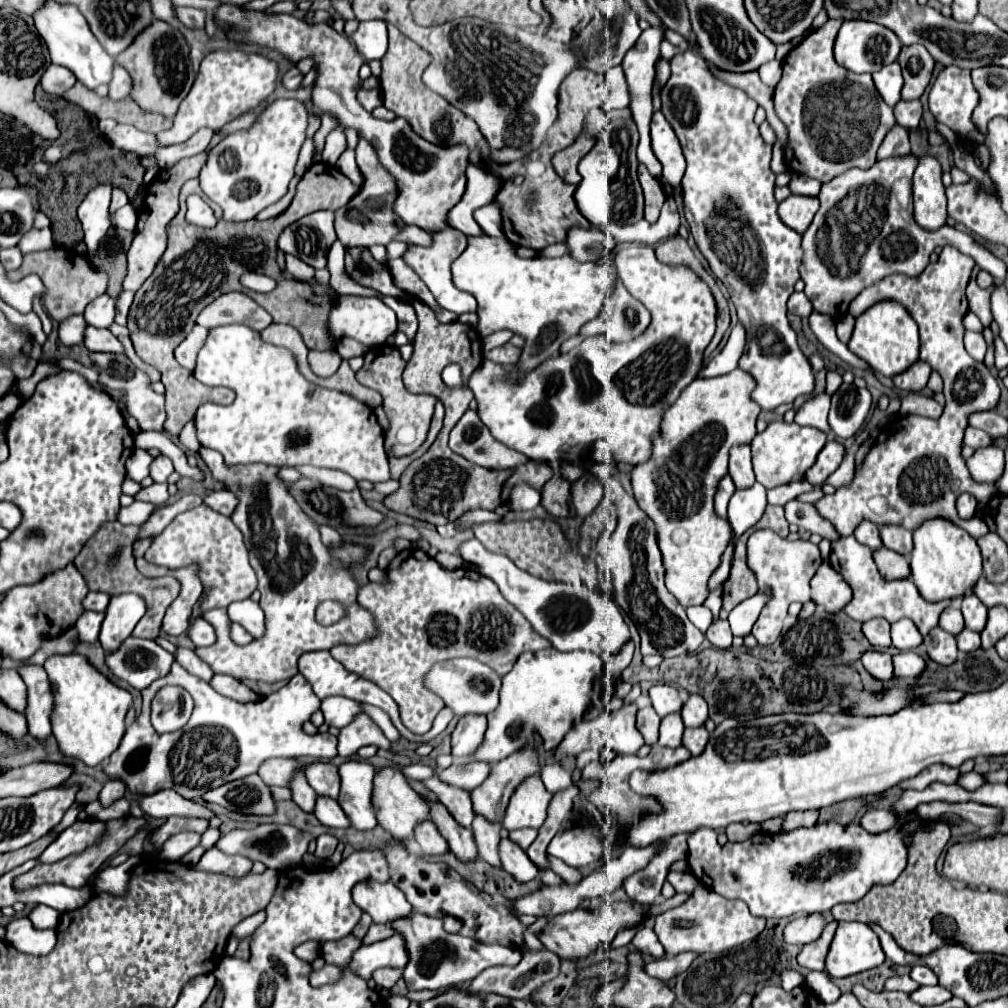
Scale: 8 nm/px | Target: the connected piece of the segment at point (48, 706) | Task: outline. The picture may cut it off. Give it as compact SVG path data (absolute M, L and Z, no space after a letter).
M21 665L17 669L23 683L27 685L27 707L25 707L25 719L27 729L33 737L45 739L51 735L51 709L53 709L53 695L49 689L47 673L41 665Z

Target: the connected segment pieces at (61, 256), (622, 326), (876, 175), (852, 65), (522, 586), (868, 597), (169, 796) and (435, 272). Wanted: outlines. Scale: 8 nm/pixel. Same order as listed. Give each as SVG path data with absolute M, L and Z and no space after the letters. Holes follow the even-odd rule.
M61 247L23 255L23 263L19 269L15 269L15 273L19 277L23 277L27 273L37 273L41 277L41 281L45 285L45 295L41 301L53 321L61 321L73 313L83 313L85 305L89 305L89 301L93 301L107 289L105 273L93 269L89 265L89 261L85 259L85 255L79 255L71 249L61 249Z
M617 281L613 293L605 299L601 313L581 327L581 335L589 337L603 333L611 341L631 341L631 337L645 331L649 321L651 315L645 305L637 301L621 281Z
M915 155L885 159L877 161L867 171L849 169L843 175L821 185L821 207L809 229L803 233L803 263L799 267L801 279L805 283L805 295L811 301L814 310L831 317L839 317L843 311L847 311L851 299L861 289L869 287L873 281L879 281L881 277L891 273L905 273L911 277L919 275L929 263L929 255L937 245L957 245L997 281L1003 281L1007 277L1005 263L991 255L969 235L953 227L925 231L915 221L907 223L899 215L899 205L889 185L897 177L911 177L915 167ZM859 245L865 245L861 257Z
M845 21L837 33L833 47L835 61L853 73L875 73L883 65L893 63L899 51L901 51L901 41L897 41L897 35L893 35L893 31L885 29L883 25L869 21Z
M467 539L459 545L459 555L465 561L473 561L481 567L483 575L493 579L503 597L513 603L525 619L533 625L533 629L551 641L551 645L559 651L603 651L605 655L617 655L621 647L631 639L629 629L621 617L621 611L613 603L613 599L601 595L587 585L567 585L559 581L545 581L529 575L515 567L505 555L489 553L477 539Z
M853 535L831 541L831 553L837 557L839 573L843 575L843 579L849 583L849 587L853 591L853 599L843 607L843 611L855 621L867 621L867 617L885 617L889 623L893 623L897 619L909 617L917 625L921 635L925 635L925 633L929 633L929 629L937 627L941 611L953 603L953 599L935 601L935 603L925 601L911 579L893 579L893 581L883 579L871 557L871 549L857 543Z
M173 789L157 791L149 797L139 799L139 803L141 803L141 809L145 811L145 815L151 815L151 817L163 817L163 819L173 817L173 815L197 817L197 819L213 819L215 817L215 813L207 805L185 799Z
M445 229L431 235L431 245L429 247L421 247L421 245L409 245L407 251L403 253L405 263L419 275L419 279L429 287L429 291L433 293L435 301L447 309L453 311L457 315L461 313L469 313L469 311L477 311L477 303L475 297L471 293L459 291L453 281L449 281L449 267L467 247L466 235L457 229Z

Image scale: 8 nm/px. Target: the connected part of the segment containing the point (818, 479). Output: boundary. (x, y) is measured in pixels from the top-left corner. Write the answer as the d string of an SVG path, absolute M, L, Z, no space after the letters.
M827 441L825 447L821 449L819 457L817 457L817 463L807 469L805 479L807 479L811 485L823 483L823 481L841 465L843 455L845 455L845 449L843 449L841 443L837 443L837 441Z

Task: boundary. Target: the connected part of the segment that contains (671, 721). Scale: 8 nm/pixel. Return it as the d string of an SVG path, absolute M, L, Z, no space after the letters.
M679 713L665 715L659 725L659 745L661 747L679 747L683 729L685 729L685 725L683 725Z

